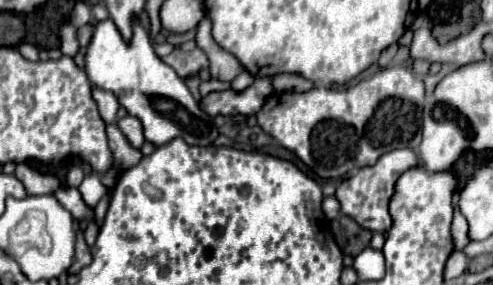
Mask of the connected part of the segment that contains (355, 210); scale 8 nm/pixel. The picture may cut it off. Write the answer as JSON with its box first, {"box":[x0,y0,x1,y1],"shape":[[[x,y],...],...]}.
{"box":[336,148,418,232],"shape":[[[401,148],[380,156],[380,160],[374,166],[360,168],[354,176],[344,180],[336,190],[336,198],[342,206],[342,214],[354,218],[362,228],[368,228],[372,232],[390,230],[392,218],[388,212],[388,200],[394,192],[394,182],[402,172],[406,172],[416,164],[418,164],[418,158],[415,153],[410,148]]]}

